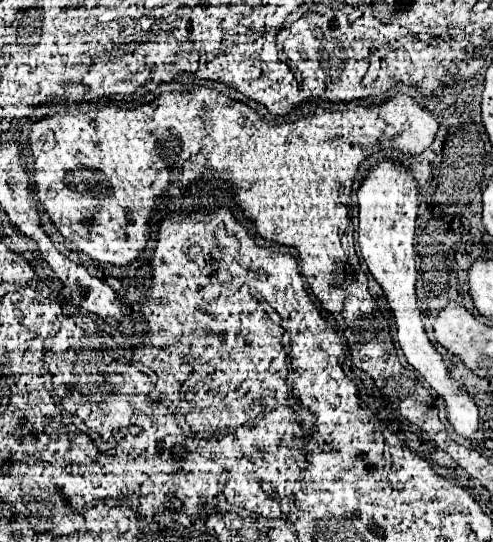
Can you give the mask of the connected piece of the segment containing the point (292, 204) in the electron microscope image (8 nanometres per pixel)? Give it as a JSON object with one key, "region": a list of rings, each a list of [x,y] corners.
{"region":[[[182,84],[180,90],[160,94],[142,104],[98,104],[86,114],[54,114],[34,120],[28,148],[34,160],[32,186],[52,224],[90,258],[114,266],[128,266],[140,258],[150,234],[148,218],[156,206],[156,196],[178,198],[180,186],[188,186],[192,180],[214,180],[218,174],[222,182],[236,188],[238,206],[242,206],[246,216],[256,222],[256,232],[262,238],[292,246],[300,252],[300,260],[304,262],[302,274],[314,296],[336,316],[338,326],[348,330],[344,332],[344,338],[354,366],[368,372],[378,388],[390,390],[388,374],[410,372],[410,376],[414,376],[414,370],[404,370],[400,366],[402,362],[390,336],[389,320],[384,318],[376,300],[370,296],[366,274],[360,270],[352,238],[350,188],[360,160],[370,152],[396,148],[402,154],[420,154],[432,144],[436,132],[436,112],[404,94],[388,98],[382,104],[356,104],[352,110],[326,110],[318,104],[308,116],[294,122],[268,124],[268,120],[256,114],[246,102],[232,100],[206,86]]]}

